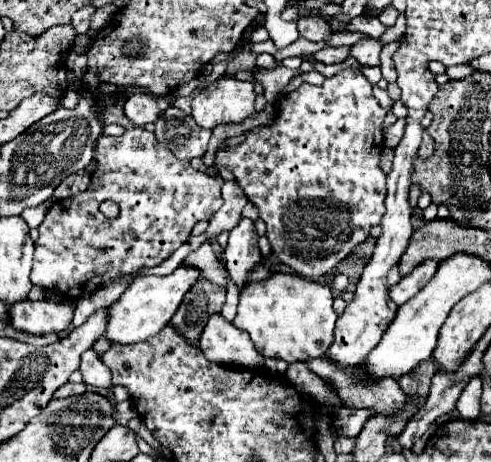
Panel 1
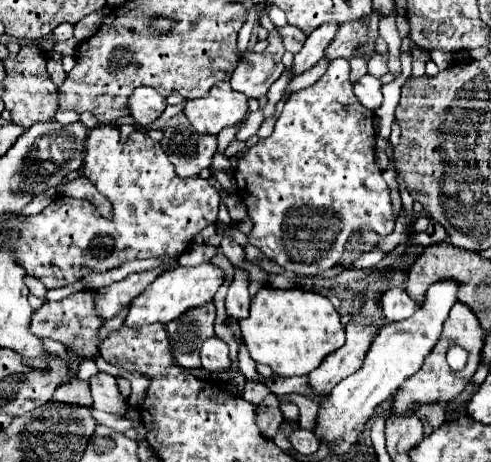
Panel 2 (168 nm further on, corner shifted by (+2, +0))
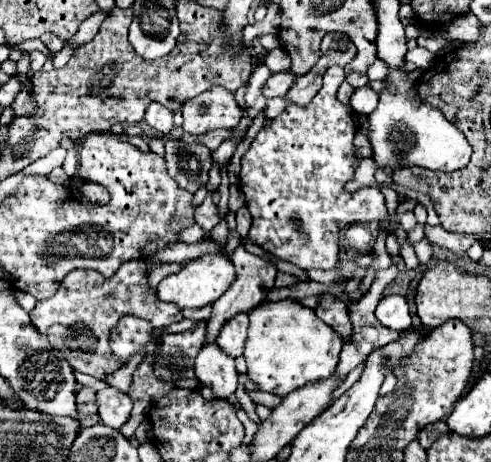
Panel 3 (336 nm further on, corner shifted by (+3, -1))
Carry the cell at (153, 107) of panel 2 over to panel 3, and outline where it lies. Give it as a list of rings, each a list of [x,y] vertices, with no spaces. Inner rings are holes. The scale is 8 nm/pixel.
[[[149,104],[145,112],[145,122],[161,134],[169,134],[173,128],[173,112],[163,104]]]

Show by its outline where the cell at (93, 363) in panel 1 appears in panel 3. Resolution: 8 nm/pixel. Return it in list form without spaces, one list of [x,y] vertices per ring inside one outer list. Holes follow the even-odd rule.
[[[111,386],[97,392],[97,402],[99,402],[101,422],[115,430],[119,430],[129,420],[133,410],[133,400],[125,392]]]

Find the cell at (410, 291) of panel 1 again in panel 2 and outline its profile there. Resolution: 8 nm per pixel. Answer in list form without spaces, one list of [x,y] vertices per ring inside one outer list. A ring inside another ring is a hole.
[[[392,287],[392,289],[384,291],[382,293],[382,299],[380,299],[380,305],[382,305],[382,311],[384,311],[386,321],[406,319],[418,307],[418,303],[412,301],[412,297],[404,289],[400,289],[400,287]]]

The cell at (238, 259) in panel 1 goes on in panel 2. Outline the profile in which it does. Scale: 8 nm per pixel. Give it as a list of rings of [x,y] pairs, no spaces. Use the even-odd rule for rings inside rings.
[[[234,265],[232,285],[226,295],[226,313],[234,319],[248,317],[250,309],[250,291],[248,291],[248,273]]]

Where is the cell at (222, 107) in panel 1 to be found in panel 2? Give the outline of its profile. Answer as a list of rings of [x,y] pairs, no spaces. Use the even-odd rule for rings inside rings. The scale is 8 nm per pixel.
[[[216,83],[206,97],[192,99],[184,107],[184,115],[198,133],[218,135],[224,127],[236,125],[248,113],[248,97],[232,91],[230,83]]]

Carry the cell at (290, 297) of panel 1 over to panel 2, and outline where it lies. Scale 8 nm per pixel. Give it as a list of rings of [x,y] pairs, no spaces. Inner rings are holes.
[[[262,287],[252,297],[248,319],[240,319],[240,329],[250,357],[256,363],[270,365],[274,375],[280,377],[308,375],[326,355],[344,345],[344,325],[340,323],[340,315],[332,301],[322,293],[306,291],[302,287]]]

